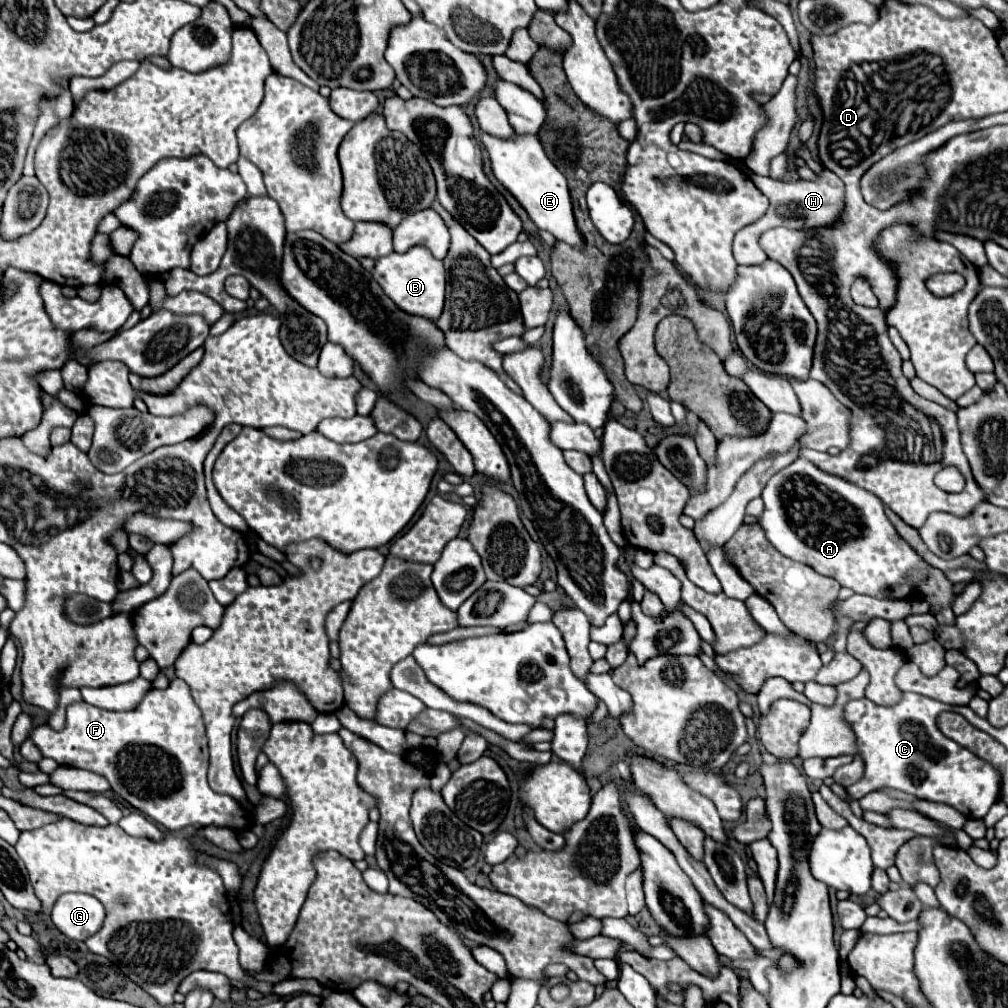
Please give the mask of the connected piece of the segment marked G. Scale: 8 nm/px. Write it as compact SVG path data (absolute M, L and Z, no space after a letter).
M62 894L56 900L50 916L62 934L66 934L70 940L84 942L102 928L106 910L94 896Z

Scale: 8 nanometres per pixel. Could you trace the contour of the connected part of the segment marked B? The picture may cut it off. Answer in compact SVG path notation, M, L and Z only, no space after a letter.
M412 246L408 252L392 252L388 256L376 258L372 276L382 286L386 296L394 300L396 306L410 314L422 314L424 318L436 320L442 314L444 290L446 290L446 270L442 260L434 258L426 246Z

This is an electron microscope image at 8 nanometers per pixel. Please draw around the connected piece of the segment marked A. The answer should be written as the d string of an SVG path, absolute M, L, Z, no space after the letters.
M798 458L770 478L762 500L764 512L758 522L768 540L784 556L814 568L822 576L838 580L840 586L848 586L856 594L868 596L882 596L884 590L904 584L908 574L922 570L926 578L916 584L916 590L920 598L930 604L930 610L944 610L954 604L958 596L954 584L898 534L878 496Z

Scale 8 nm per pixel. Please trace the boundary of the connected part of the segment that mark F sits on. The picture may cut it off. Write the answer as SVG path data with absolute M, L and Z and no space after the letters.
M174 678L164 690L148 690L138 710L130 712L108 712L86 702L76 702L66 708L66 728L56 732L48 724L32 726L28 714L20 714L12 726L12 744L20 746L24 740L32 738L32 742L40 748L42 756L54 758L62 766L84 768L90 772L104 774L116 794L120 794L126 802L138 808L142 814L150 816L154 822L164 826L166 830L182 830L186 826L218 826L228 828L236 834L246 832L252 822L252 812L242 808L242 804L226 794L216 794L206 780L208 770L208 738L202 720L202 712L192 702L190 690L186 682Z

